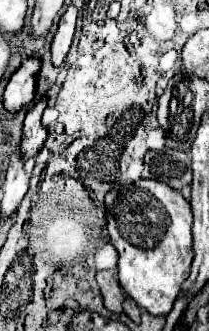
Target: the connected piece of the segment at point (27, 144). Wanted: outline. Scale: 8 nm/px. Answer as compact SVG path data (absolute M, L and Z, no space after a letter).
M39 101L25 117L25 125L23 125L23 139L21 139L21 147L19 153L23 155L25 161L29 161L31 157L37 157L37 153L41 151L45 139L47 139L47 129L41 125L41 113L47 107L47 101Z

